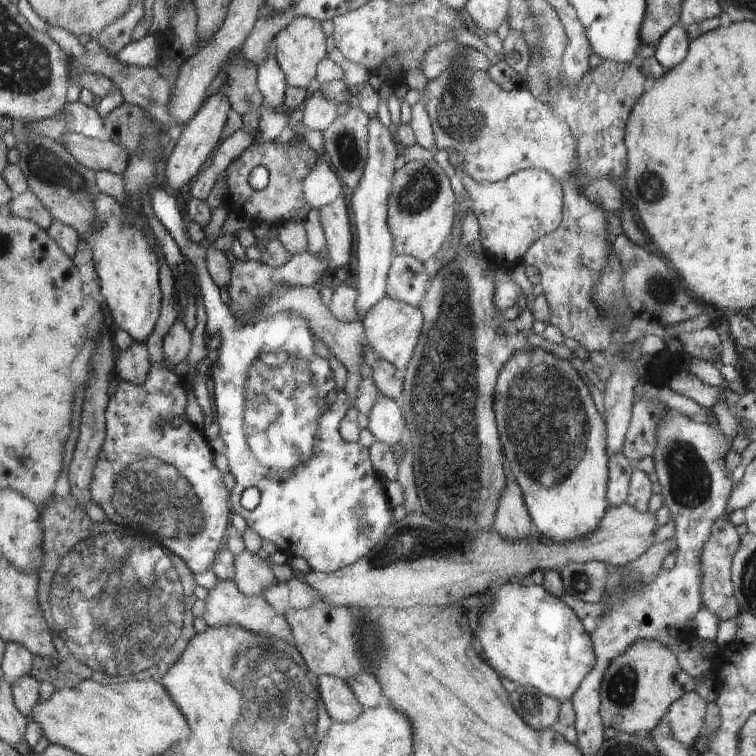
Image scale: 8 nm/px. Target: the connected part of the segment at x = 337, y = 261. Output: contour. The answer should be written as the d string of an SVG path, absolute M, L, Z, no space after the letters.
M341 195L333 204L319 209L320 226L326 236L328 258L335 273L348 266L352 256L352 228L347 200Z

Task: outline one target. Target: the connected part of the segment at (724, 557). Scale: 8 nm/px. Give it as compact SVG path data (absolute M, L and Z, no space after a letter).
M720 517L714 525L714 534L705 546L705 552L701 558L703 568L703 599L706 608L710 608L720 618L721 622L734 618L740 613L740 608L734 598L733 585L731 580L731 563L734 552L740 546L741 538L738 536L737 528L726 517Z

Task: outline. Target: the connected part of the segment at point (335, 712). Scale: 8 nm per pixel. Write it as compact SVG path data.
M321 676L321 700L333 722L354 722L365 712L347 682L336 676Z

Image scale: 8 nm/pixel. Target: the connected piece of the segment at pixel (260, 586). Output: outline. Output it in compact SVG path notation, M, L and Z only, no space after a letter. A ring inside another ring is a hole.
M247 549L234 557L232 581L245 596L264 596L262 592L278 582L268 562Z

